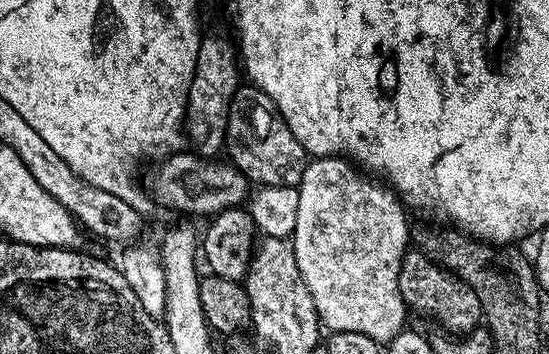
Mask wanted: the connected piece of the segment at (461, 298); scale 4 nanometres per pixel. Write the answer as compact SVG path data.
M409 249L404 255L398 276L400 291L404 297L404 305L433 318L441 331L453 336L463 336L472 333L481 325L484 313L482 304L478 304L478 296L474 296L474 288L466 284L456 274L451 274L443 266L430 260L422 251Z

